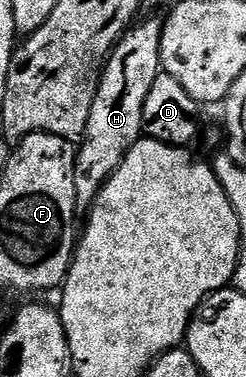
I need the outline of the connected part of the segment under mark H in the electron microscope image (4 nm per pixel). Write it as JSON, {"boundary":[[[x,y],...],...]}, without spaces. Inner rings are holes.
{"boundary":[[[146,19],[135,22],[126,34],[114,44],[102,78],[98,81],[96,101],[92,101],[92,114],[88,117],[88,129],[74,157],[74,180],[79,208],[89,209],[94,198],[116,173],[124,161],[128,149],[137,139],[143,138],[144,100],[152,90],[152,81],[162,71],[163,20]]]}

